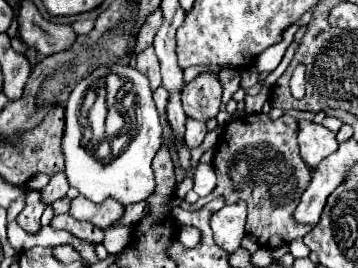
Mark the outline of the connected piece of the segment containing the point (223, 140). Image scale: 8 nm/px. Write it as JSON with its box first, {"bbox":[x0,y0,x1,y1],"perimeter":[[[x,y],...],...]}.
{"bbox":[208,113,312,249],"perimeter":[[[254,113],[230,121],[218,137],[216,157],[212,163],[218,185],[208,201],[216,195],[224,195],[226,203],[244,199],[248,203],[246,233],[262,247],[276,249],[280,245],[288,245],[292,239],[304,237],[312,229],[312,225],[300,225],[292,217],[300,203],[300,195],[310,183],[308,167],[298,157],[300,151],[296,135],[298,125],[294,117],[282,115],[274,121],[266,113]]]}

